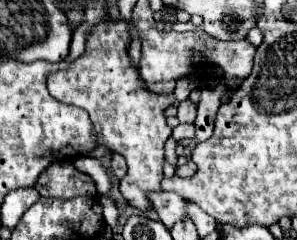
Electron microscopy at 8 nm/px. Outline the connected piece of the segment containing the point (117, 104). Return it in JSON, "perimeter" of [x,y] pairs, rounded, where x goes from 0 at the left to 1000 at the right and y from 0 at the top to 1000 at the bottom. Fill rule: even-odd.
{"perimeter":[[[357,75],[296,150],[290,217],[236,258],[222,292],[162,317],[162,375],[189,417],[283,450],[310,492],[330,608],[357,600],[377,633],[424,658],[431,725],[404,750],[404,800],[438,858],[492,883],[512,867],[498,808],[545,800],[552,592],[579,550],[579,533],[559,525],[552,458],[586,433],[586,400],[512,392],[485,367],[485,333],[431,242],[431,183],[431,100],[411,75]]]}

